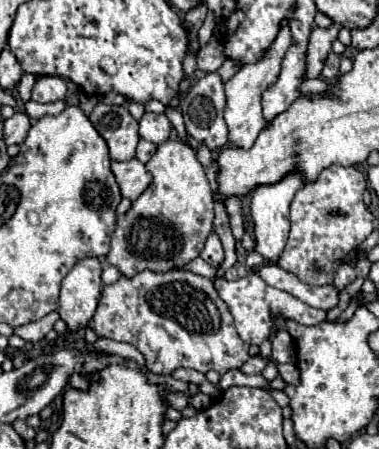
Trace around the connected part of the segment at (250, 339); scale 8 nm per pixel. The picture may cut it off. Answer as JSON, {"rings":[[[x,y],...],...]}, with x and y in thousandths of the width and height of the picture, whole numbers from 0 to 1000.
{"rings":[[[660,608],[639,621],[623,621],[623,626],[596,626],[591,617],[575,617],[575,621],[565,621],[565,639],[570,639],[575,657],[596,670],[602,688],[612,693],[633,755],[654,768],[686,768],[691,759],[702,759],[718,746],[734,710],[744,710],[744,715],[770,710],[792,724],[839,724],[855,710],[850,688],[828,688],[755,648],[697,635],[686,617],[660,612]]]}

